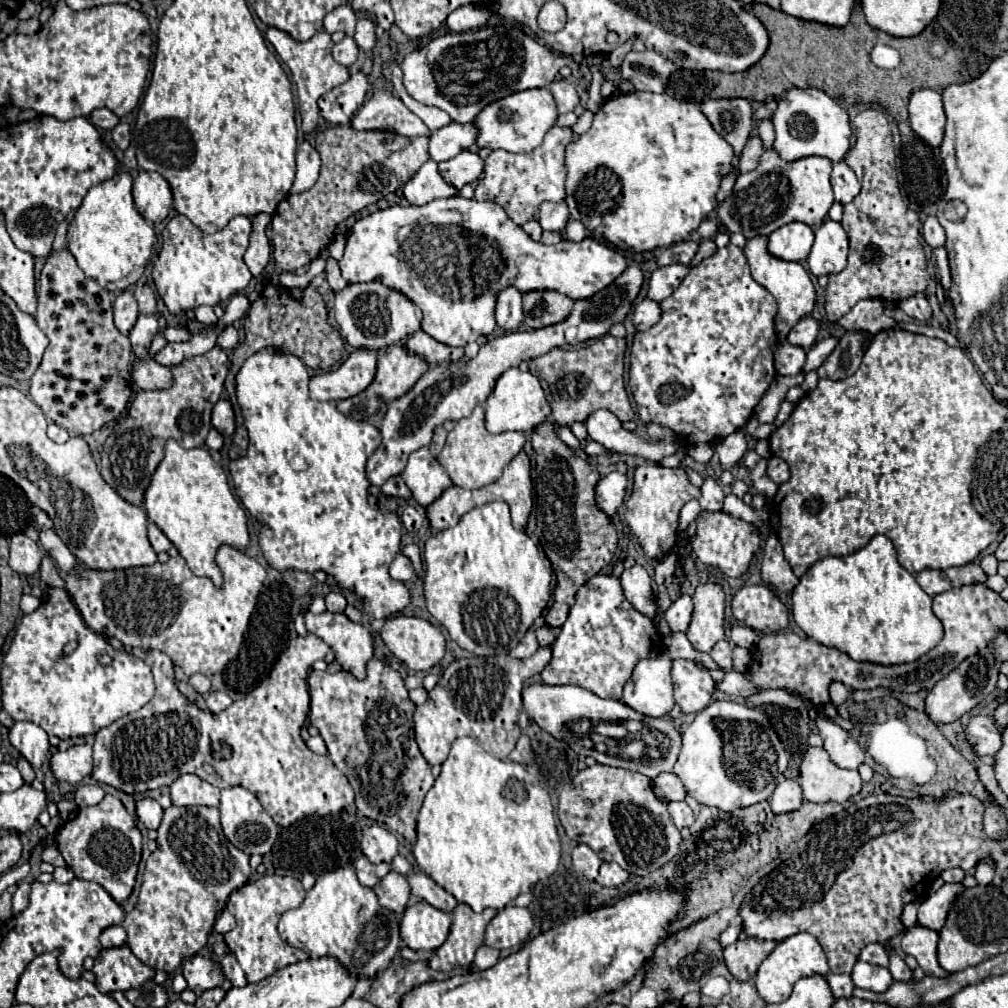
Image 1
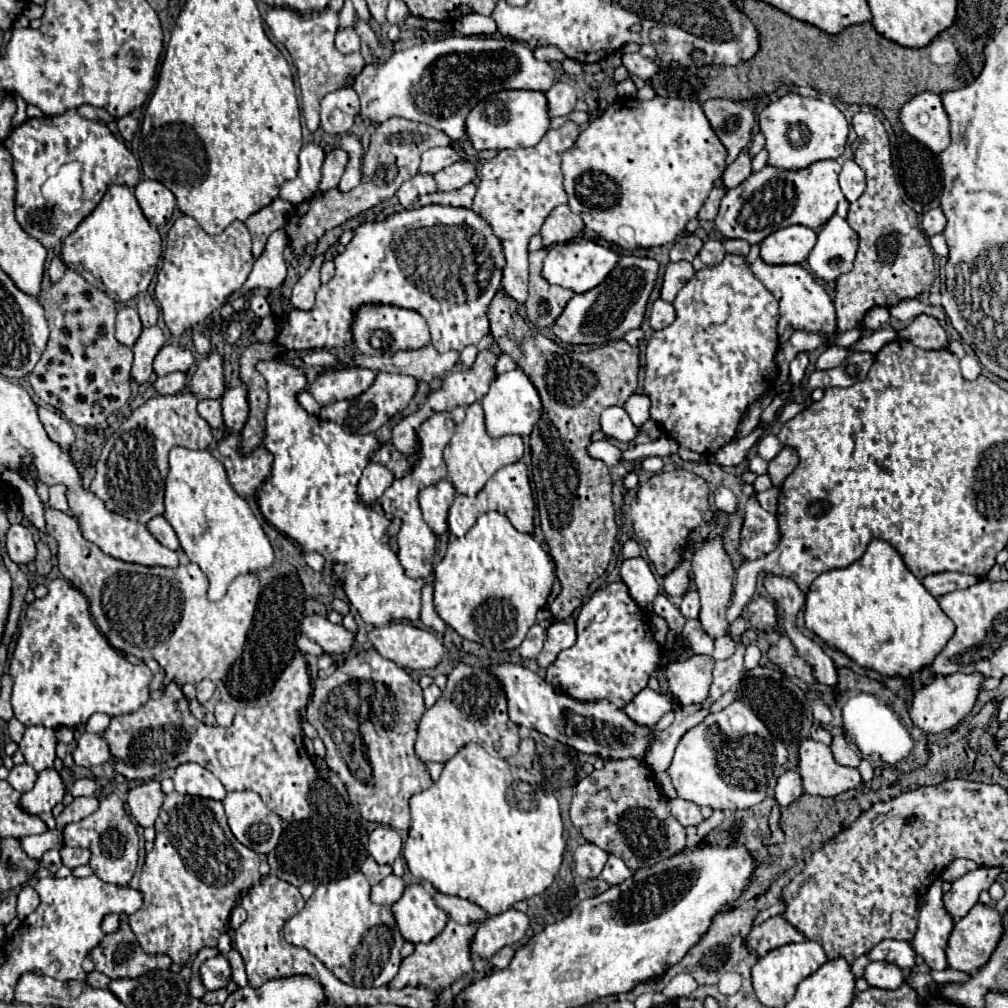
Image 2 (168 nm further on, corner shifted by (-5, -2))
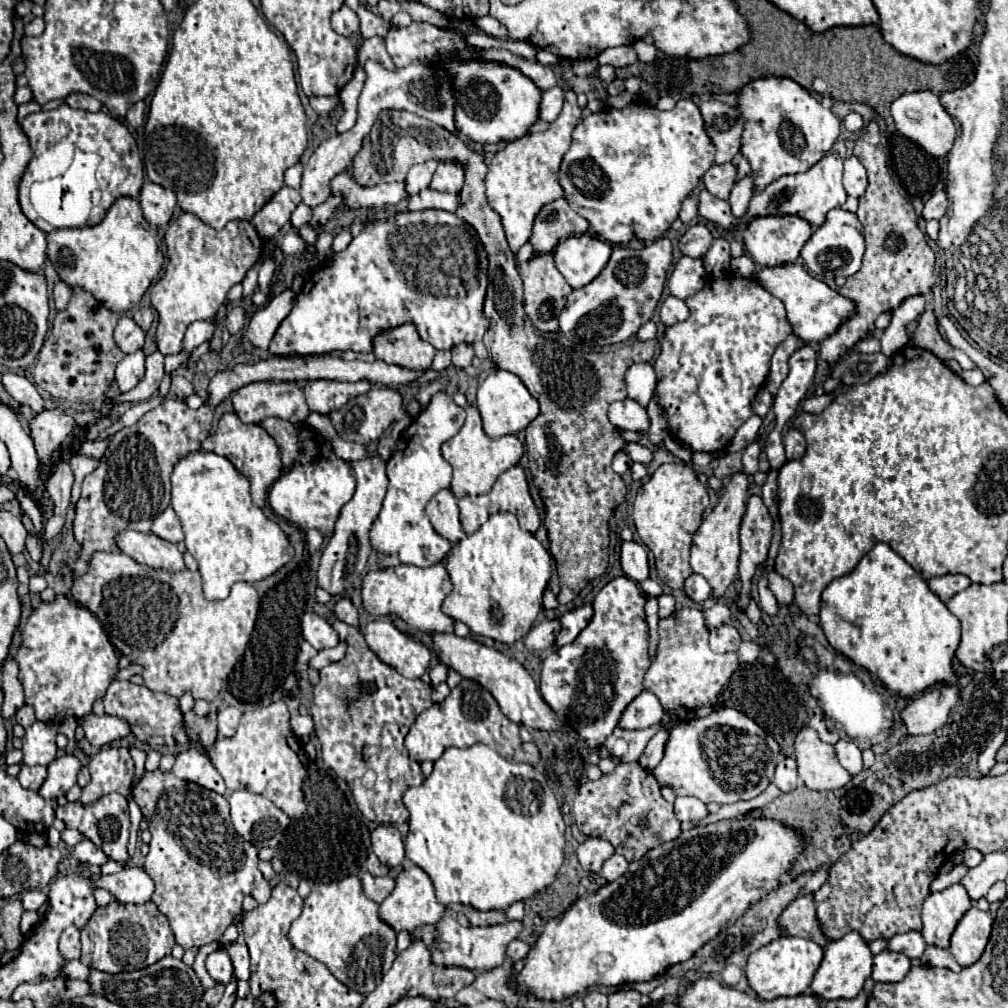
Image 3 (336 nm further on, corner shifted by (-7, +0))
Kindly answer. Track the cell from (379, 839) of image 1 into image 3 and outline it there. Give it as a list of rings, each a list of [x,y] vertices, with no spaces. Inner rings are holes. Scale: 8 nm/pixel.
[[[378,826],[372,832],[372,850],[388,868],[404,862],[404,844],[396,826]]]

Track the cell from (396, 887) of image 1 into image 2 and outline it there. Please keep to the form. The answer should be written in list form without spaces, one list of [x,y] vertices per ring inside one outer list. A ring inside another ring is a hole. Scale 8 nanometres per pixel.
[[[386,876],[382,882],[378,882],[376,886],[372,886],[372,892],[370,892],[370,900],[374,904],[382,904],[382,906],[392,906],[392,902],[396,902],[402,892],[404,892],[404,886],[406,882],[400,878],[400,876]]]

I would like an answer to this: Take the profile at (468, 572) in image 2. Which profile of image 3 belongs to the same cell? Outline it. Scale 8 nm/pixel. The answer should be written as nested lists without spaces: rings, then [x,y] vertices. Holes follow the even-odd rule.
[[[498,512],[452,548],[446,570],[454,588],[442,602],[442,612],[464,622],[478,636],[514,644],[530,632],[542,610],[542,596],[552,576],[552,556],[530,532],[518,526],[514,514]]]

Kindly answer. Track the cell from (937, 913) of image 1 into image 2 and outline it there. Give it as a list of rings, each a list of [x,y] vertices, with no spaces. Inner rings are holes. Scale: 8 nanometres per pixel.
[[[980,866],[974,872],[964,874],[962,878],[952,882],[952,890],[944,894],[944,904],[954,920],[960,920],[968,910],[978,902],[978,894],[988,890],[994,880],[1002,874],[1000,866]]]

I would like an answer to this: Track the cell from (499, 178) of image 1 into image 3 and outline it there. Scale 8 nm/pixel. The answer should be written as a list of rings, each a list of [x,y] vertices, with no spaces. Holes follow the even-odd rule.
[[[568,90],[564,108],[560,116],[550,124],[550,130],[528,134],[520,140],[508,142],[506,148],[494,154],[488,164],[486,200],[490,208],[500,214],[502,228],[514,256],[518,256],[518,248],[530,240],[534,216],[538,216],[540,208],[558,198],[564,198],[562,186],[558,184],[560,162],[570,148],[572,130],[578,126],[580,120],[582,120],[582,108],[576,104],[576,94]]]

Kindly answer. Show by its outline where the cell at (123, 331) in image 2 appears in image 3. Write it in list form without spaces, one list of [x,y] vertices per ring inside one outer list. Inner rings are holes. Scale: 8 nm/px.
[[[122,316],[114,328],[114,340],[124,354],[132,354],[144,346],[144,330],[134,324],[132,316]]]

